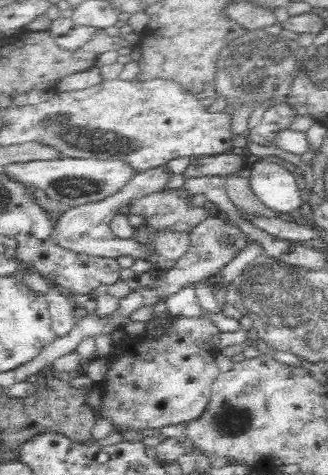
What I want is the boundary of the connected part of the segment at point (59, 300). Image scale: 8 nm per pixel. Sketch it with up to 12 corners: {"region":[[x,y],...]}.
{"region":[[55,287],[44,297],[62,338],[78,321],[71,297]]}

